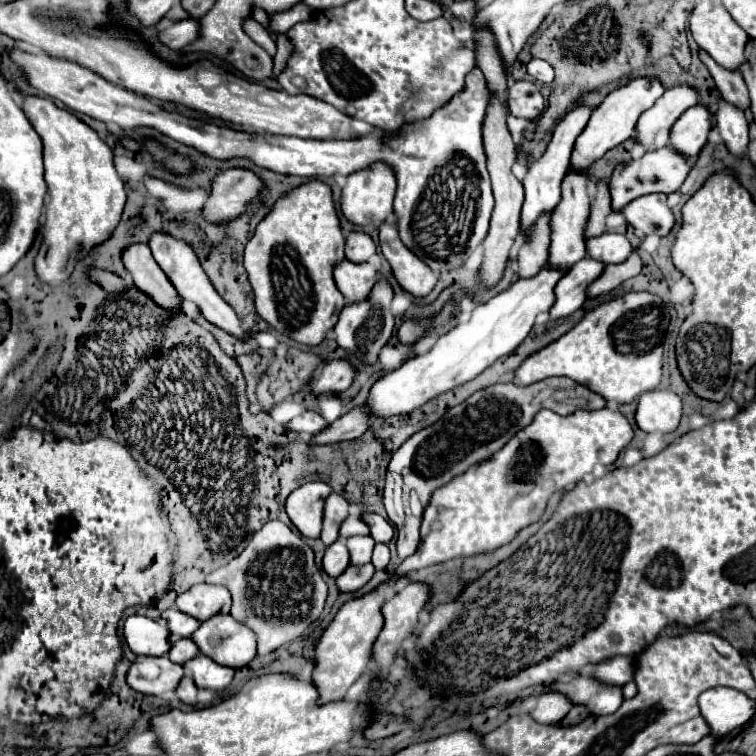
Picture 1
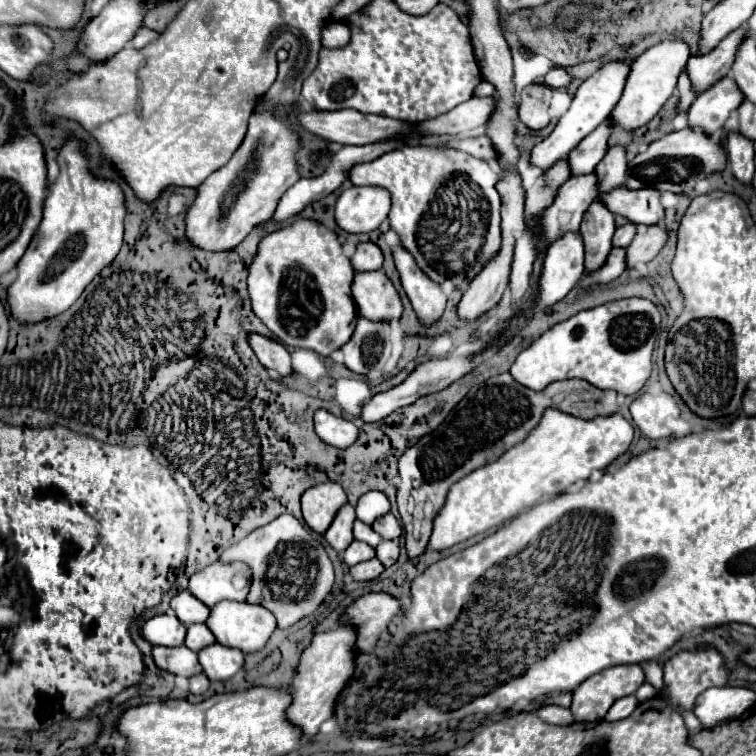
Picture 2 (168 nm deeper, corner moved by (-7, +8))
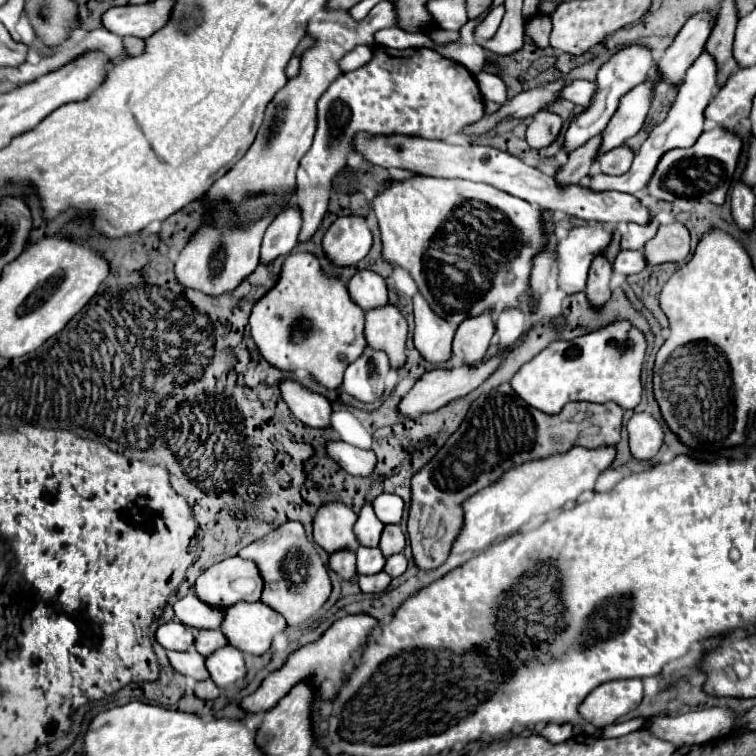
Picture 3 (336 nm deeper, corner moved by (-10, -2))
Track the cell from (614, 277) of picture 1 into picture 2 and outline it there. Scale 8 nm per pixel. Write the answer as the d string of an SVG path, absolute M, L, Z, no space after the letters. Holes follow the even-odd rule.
M658 224L648 226L644 232L638 232L632 244L628 246L628 266L638 262L650 262L666 246L668 232Z

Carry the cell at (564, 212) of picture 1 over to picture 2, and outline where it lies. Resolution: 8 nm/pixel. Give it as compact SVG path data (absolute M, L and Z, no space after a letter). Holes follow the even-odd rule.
M608 116L594 132L590 132L568 156L570 160L570 168L572 168L572 176L576 174L584 174L584 172L592 172L598 162L604 158L606 150L608 150L608 138L614 130L614 122L612 116Z

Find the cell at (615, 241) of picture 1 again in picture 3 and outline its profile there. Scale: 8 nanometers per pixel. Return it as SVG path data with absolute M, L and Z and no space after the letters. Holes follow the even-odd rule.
M655 220L649 222L647 226L639 226L639 224L629 224L627 232L621 238L621 250L639 250L643 248L643 244L647 240L651 240L657 232L657 224Z

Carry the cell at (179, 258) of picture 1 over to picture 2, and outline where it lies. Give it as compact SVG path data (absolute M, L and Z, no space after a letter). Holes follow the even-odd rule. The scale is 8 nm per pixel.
M250 334L250 344L252 344L252 350L256 352L256 356L264 368L276 370L282 378L294 374L290 354L280 342L262 338L258 334Z

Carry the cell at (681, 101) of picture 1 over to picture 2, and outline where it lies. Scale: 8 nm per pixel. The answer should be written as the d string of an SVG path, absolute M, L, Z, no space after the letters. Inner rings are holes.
M740 26L738 30L730 32L708 56L690 56L686 68L692 76L692 84L700 88L700 94L730 72L736 58L736 50L746 38L746 34L746 26Z

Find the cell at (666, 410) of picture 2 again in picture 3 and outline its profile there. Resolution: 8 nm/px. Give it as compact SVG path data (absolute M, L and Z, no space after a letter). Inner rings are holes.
M649 412L633 414L633 418L627 424L627 430L629 430L631 454L637 460L651 460L663 446L665 438L663 424Z

